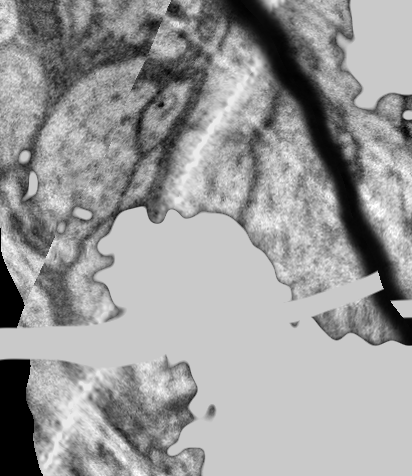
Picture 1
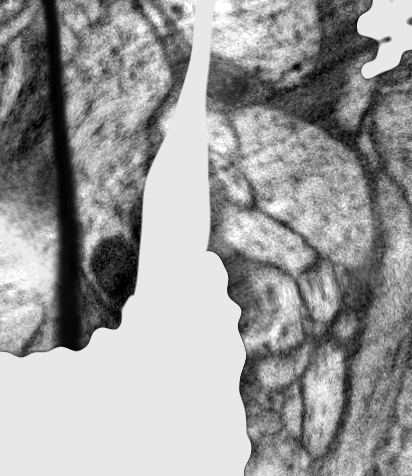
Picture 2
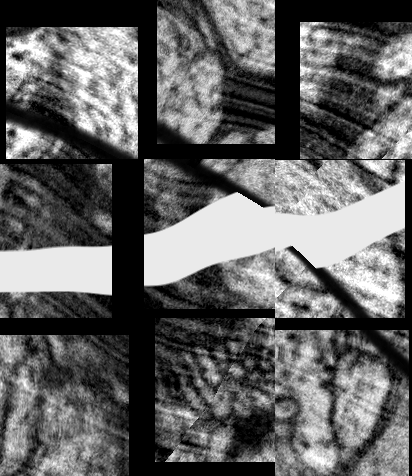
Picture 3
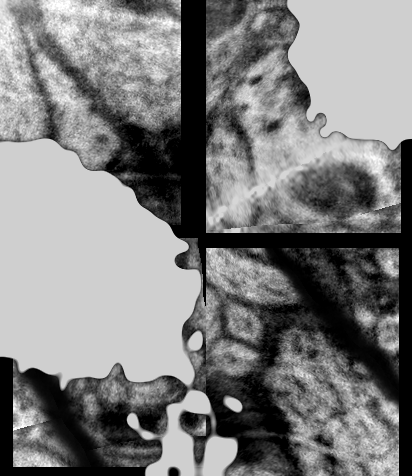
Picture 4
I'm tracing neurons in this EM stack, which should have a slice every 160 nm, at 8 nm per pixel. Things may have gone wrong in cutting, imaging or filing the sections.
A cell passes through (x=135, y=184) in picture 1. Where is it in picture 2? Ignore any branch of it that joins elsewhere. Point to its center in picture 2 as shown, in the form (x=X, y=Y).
(x=237, y=187)

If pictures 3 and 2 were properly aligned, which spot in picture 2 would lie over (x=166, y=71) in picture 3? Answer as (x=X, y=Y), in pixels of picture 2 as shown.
(x=83, y=15)

